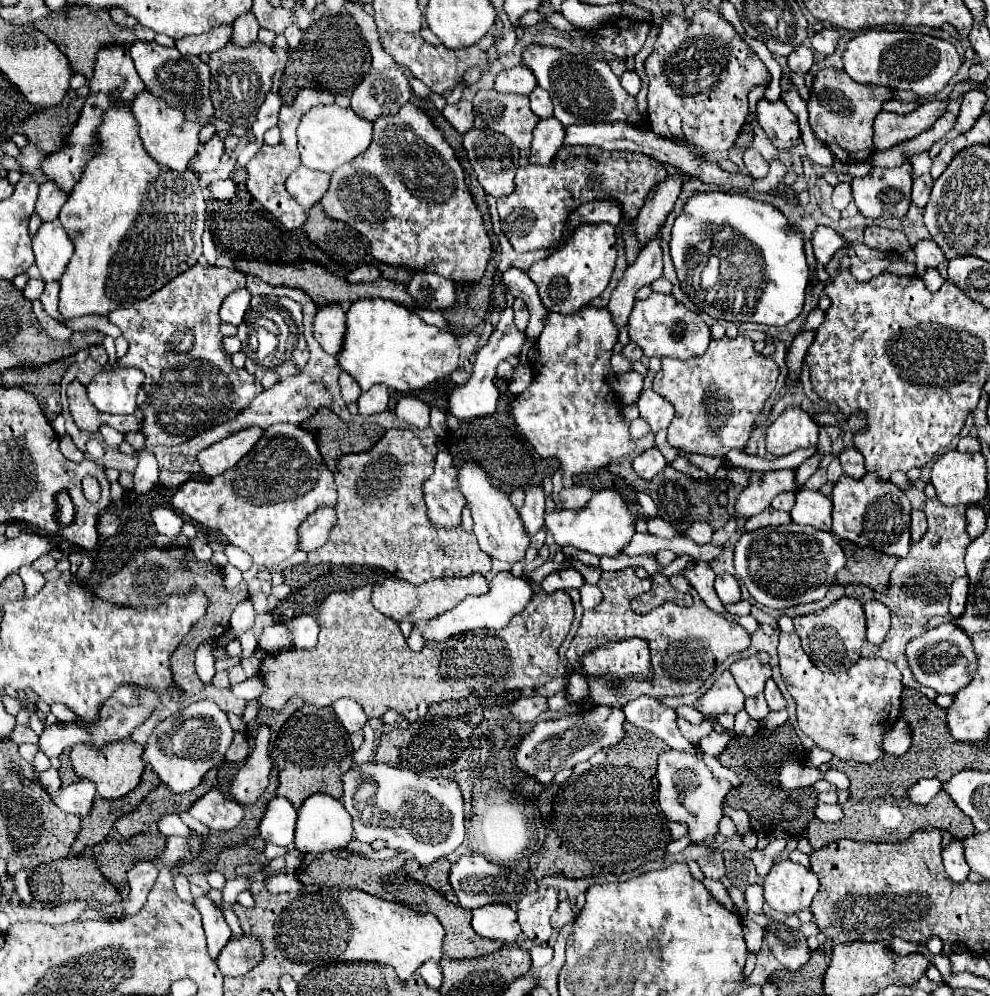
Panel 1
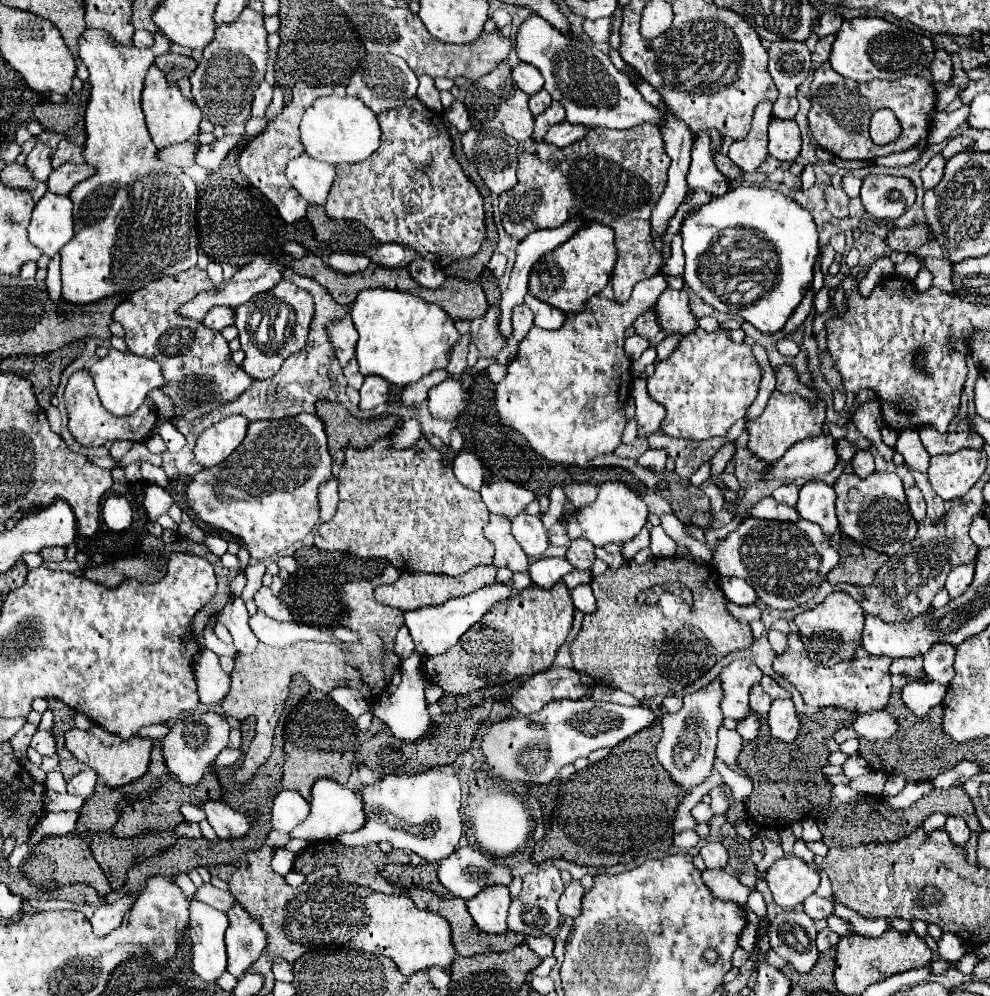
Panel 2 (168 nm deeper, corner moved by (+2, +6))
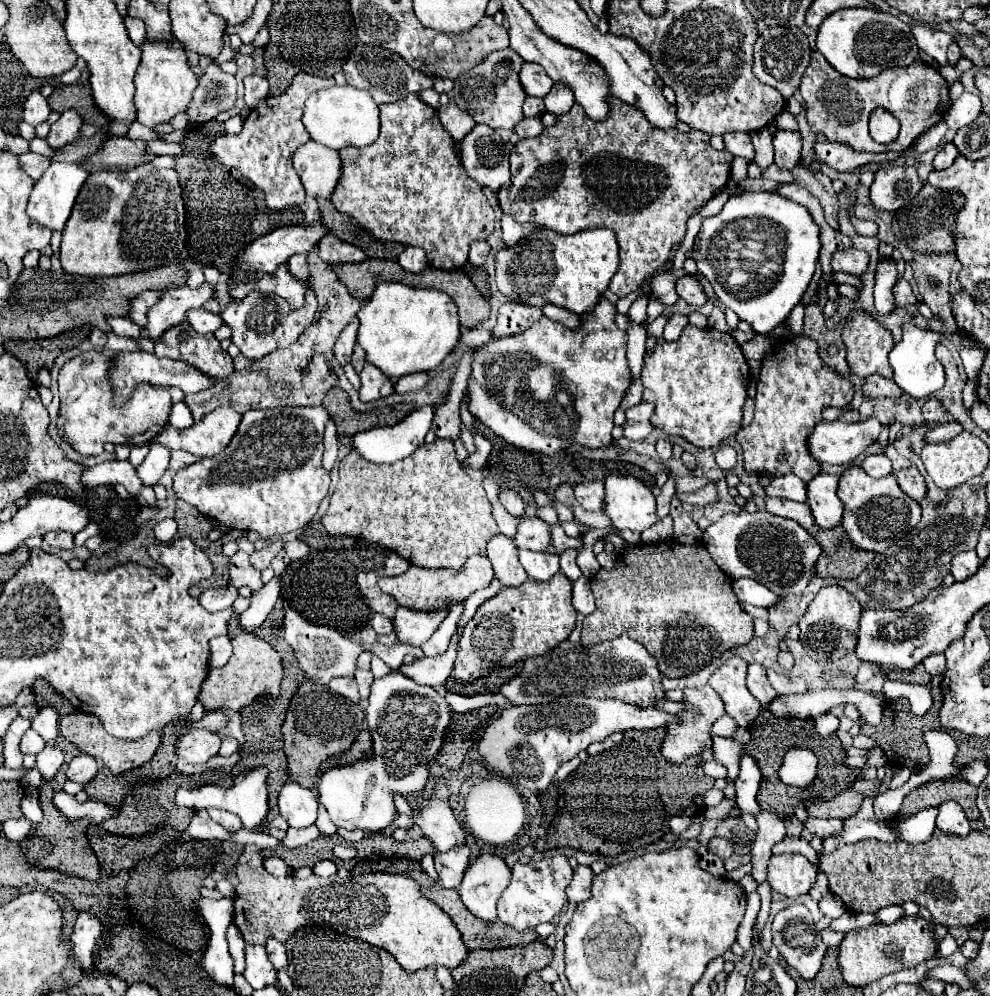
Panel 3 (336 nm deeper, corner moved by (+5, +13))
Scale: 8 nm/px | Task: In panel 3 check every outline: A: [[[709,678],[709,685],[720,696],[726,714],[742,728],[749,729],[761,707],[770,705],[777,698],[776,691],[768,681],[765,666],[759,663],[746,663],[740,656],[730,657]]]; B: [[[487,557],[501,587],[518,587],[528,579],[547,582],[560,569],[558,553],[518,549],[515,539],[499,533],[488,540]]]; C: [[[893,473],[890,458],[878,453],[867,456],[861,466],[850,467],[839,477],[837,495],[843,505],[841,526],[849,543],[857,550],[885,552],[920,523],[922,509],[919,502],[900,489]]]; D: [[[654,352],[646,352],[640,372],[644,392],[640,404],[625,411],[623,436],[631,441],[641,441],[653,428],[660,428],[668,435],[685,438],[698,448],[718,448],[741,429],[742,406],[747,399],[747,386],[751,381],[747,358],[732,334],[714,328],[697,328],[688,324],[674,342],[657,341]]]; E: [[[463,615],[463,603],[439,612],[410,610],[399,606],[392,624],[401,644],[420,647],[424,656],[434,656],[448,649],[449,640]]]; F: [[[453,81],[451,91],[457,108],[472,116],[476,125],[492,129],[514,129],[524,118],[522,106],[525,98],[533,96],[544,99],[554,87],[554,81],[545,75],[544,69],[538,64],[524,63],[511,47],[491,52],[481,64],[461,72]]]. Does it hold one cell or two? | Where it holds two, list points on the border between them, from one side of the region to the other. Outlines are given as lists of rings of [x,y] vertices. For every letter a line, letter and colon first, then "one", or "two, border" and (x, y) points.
A: two, border (749, 663), (744, 677), (745, 687), (761, 706)
B: two, border (519, 549), (516, 553), (518, 561), (529, 578)
C: two, border (860, 466), (872, 477), (879, 478), (885, 475), (892, 475)
D: two, border (642, 402), (650, 402), (652, 404), (650, 423), (653, 427)
E: two, border (449, 609), (448, 613), (420, 646)
F: two, border (524, 63), (518, 72), (518, 78), (523, 91), (527, 95)

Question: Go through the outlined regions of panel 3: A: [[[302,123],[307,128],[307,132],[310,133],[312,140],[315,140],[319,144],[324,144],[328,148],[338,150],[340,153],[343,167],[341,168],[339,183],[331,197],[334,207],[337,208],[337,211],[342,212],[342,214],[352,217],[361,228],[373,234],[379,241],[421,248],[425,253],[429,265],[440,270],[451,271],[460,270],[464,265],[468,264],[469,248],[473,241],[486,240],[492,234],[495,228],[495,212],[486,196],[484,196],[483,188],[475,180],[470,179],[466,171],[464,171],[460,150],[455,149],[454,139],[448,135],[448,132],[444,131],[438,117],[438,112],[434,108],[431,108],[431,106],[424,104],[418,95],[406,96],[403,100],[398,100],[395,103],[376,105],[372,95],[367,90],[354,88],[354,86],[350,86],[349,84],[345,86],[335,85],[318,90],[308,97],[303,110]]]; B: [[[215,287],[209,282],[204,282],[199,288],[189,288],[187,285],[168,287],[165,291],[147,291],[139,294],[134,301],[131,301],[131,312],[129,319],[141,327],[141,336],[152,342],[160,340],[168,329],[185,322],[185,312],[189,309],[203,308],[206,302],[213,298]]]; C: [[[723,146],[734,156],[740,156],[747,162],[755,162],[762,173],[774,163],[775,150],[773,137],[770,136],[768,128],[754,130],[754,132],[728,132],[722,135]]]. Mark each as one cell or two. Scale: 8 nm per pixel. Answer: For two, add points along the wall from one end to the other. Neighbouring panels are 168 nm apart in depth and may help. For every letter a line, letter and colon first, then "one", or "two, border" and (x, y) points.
A: two, border (379, 105), (378, 117), (380, 126), (377, 137), (367, 145), (344, 146), (338, 150)
B: two, border (162, 292), (145, 313), (146, 321), (141, 327)
C: two, border (749, 132), (754, 149), (754, 160)

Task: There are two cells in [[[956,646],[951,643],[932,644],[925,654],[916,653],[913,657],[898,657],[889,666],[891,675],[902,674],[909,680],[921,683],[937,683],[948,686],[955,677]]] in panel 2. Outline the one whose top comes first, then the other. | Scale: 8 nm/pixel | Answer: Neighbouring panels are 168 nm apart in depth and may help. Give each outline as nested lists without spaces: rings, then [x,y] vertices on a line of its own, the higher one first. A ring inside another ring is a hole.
[[[951,643],[932,644],[929,651],[923,654],[924,671],[929,676],[930,681],[948,686],[955,677],[955,655],[956,646]]]
[[[916,653],[913,657],[898,657],[893,659],[889,666],[891,675],[902,674],[909,678],[909,680],[918,681],[921,683],[930,683],[929,676],[925,673],[924,657],[922,653]]]

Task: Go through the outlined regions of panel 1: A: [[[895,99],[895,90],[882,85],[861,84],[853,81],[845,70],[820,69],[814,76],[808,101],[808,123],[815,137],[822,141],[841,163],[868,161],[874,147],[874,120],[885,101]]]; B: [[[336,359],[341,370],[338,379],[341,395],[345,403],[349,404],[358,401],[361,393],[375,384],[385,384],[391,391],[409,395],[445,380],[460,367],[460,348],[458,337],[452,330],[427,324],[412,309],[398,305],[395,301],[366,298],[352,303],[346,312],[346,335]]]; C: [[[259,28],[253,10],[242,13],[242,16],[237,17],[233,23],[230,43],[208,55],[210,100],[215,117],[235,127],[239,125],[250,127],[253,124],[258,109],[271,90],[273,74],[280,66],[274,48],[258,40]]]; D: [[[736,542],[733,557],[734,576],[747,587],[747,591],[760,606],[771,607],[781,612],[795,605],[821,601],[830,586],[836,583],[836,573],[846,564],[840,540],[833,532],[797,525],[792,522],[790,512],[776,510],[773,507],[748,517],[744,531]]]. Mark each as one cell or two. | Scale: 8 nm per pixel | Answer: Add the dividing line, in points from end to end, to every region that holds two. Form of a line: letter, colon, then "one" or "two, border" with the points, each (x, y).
A: one
B: two, border (341, 371), (344, 370), (351, 376), (362, 391)
C: two, border (258, 40), (248, 45), (230, 42)
D: two, border (792, 522), (768, 526), (744, 531)

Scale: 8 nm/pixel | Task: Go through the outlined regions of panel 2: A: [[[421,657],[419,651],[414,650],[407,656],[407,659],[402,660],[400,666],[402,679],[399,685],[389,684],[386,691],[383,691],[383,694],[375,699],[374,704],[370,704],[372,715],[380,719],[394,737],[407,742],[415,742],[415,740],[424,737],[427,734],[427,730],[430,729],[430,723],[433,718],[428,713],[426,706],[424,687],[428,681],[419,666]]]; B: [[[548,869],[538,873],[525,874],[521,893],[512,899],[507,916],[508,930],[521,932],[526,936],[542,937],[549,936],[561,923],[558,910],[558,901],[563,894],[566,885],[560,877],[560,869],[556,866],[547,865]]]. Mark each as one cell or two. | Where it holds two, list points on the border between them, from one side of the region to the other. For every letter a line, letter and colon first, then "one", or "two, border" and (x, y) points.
A: one
B: one

